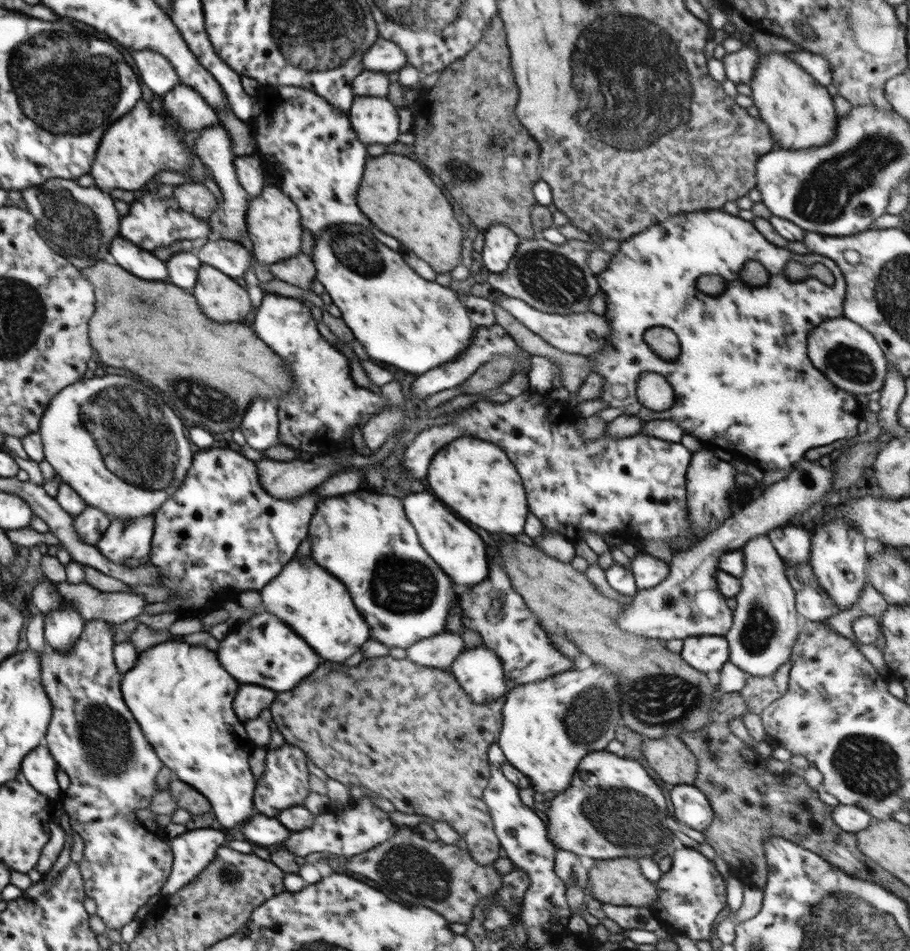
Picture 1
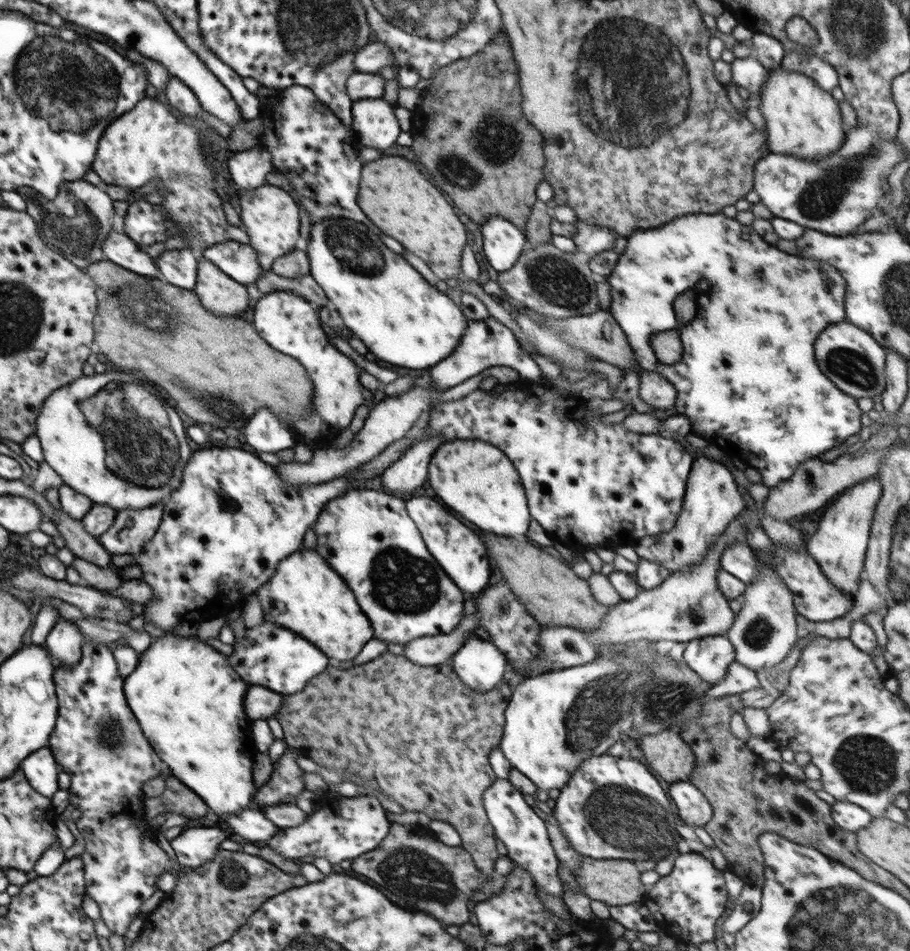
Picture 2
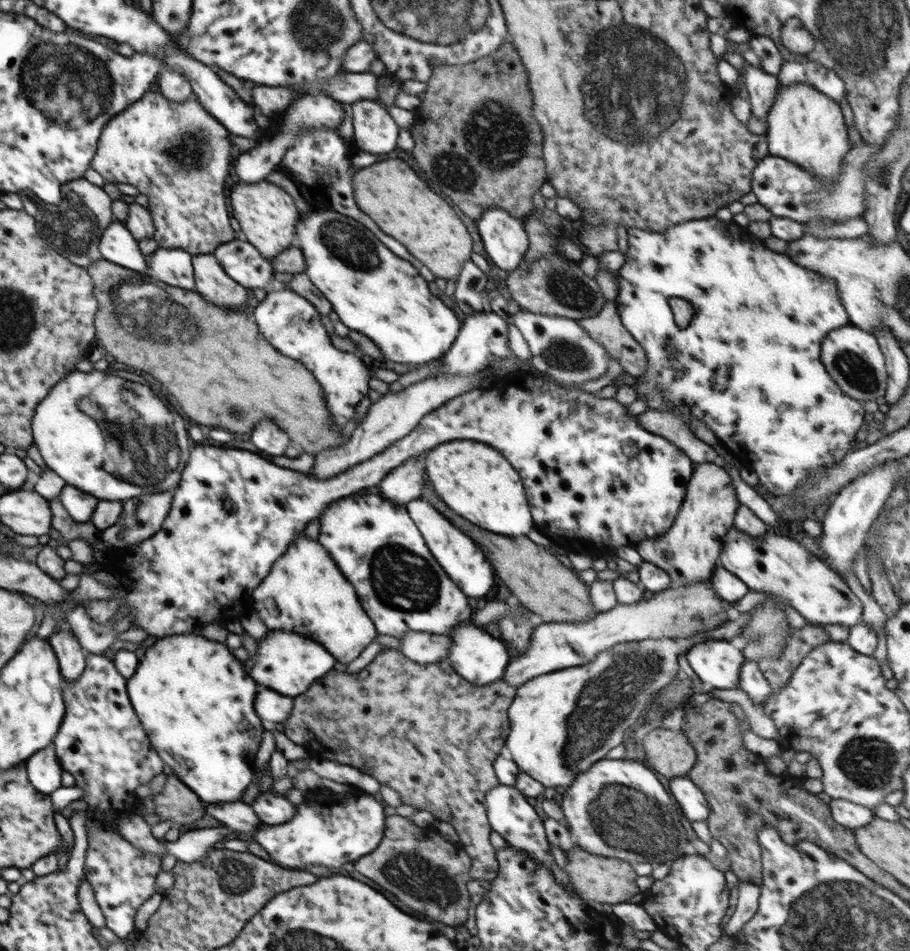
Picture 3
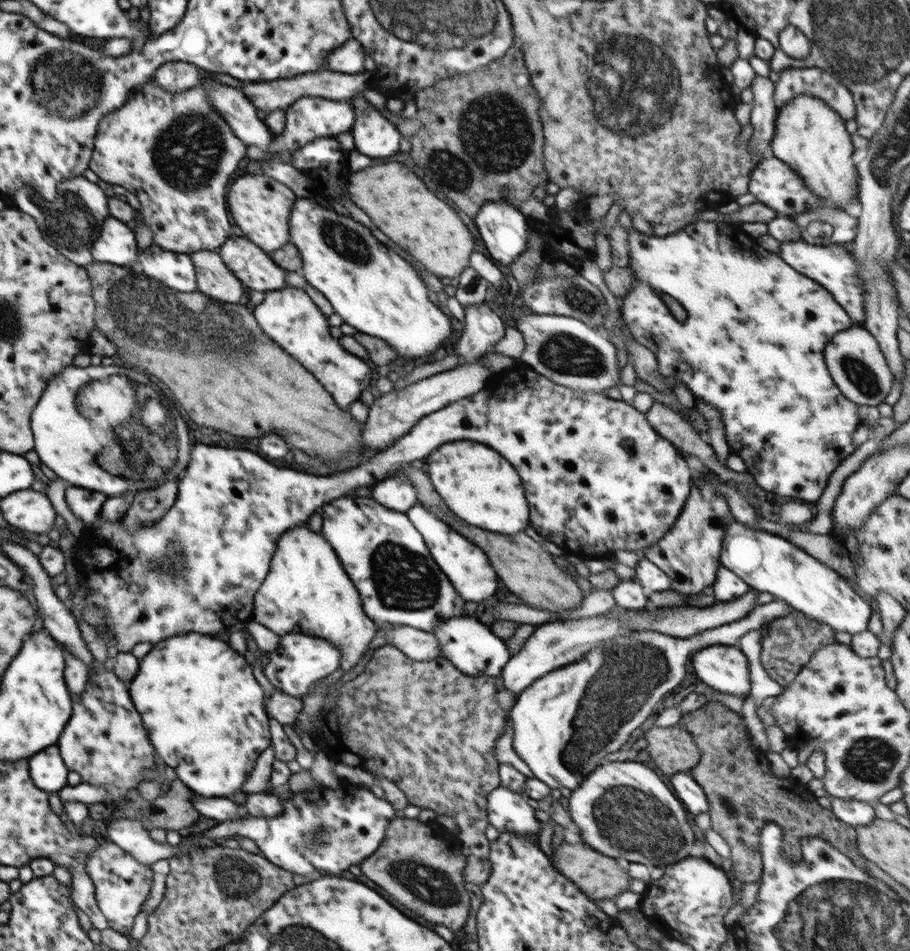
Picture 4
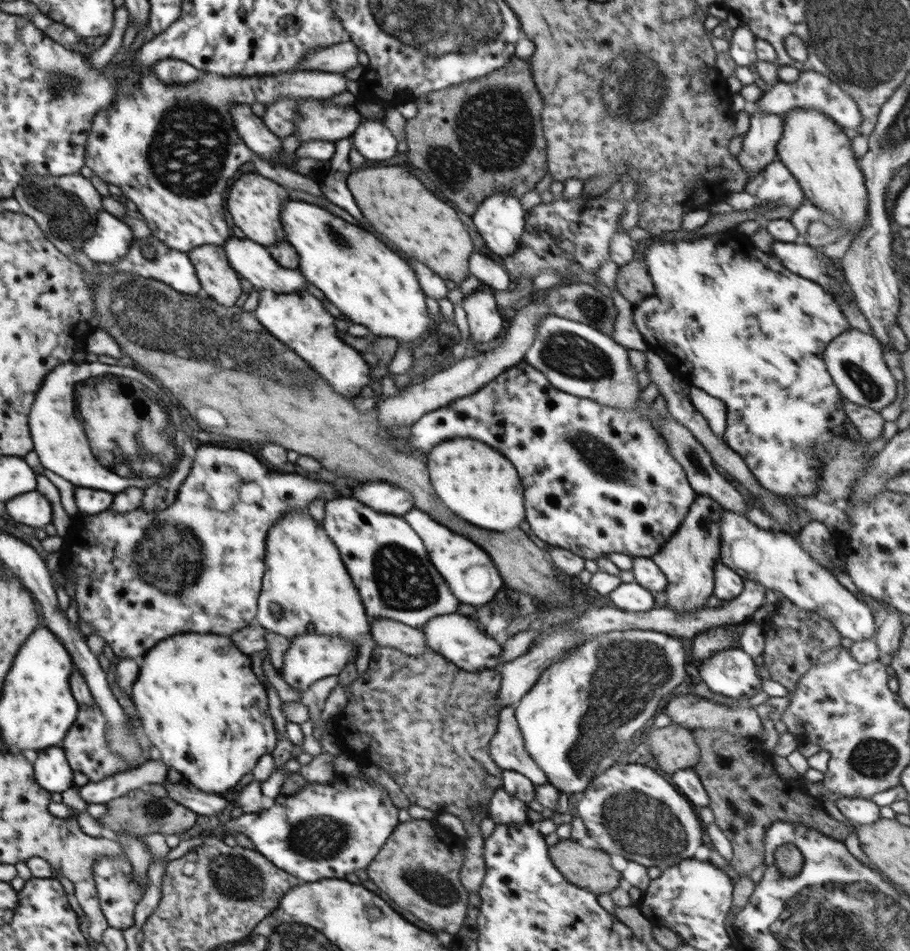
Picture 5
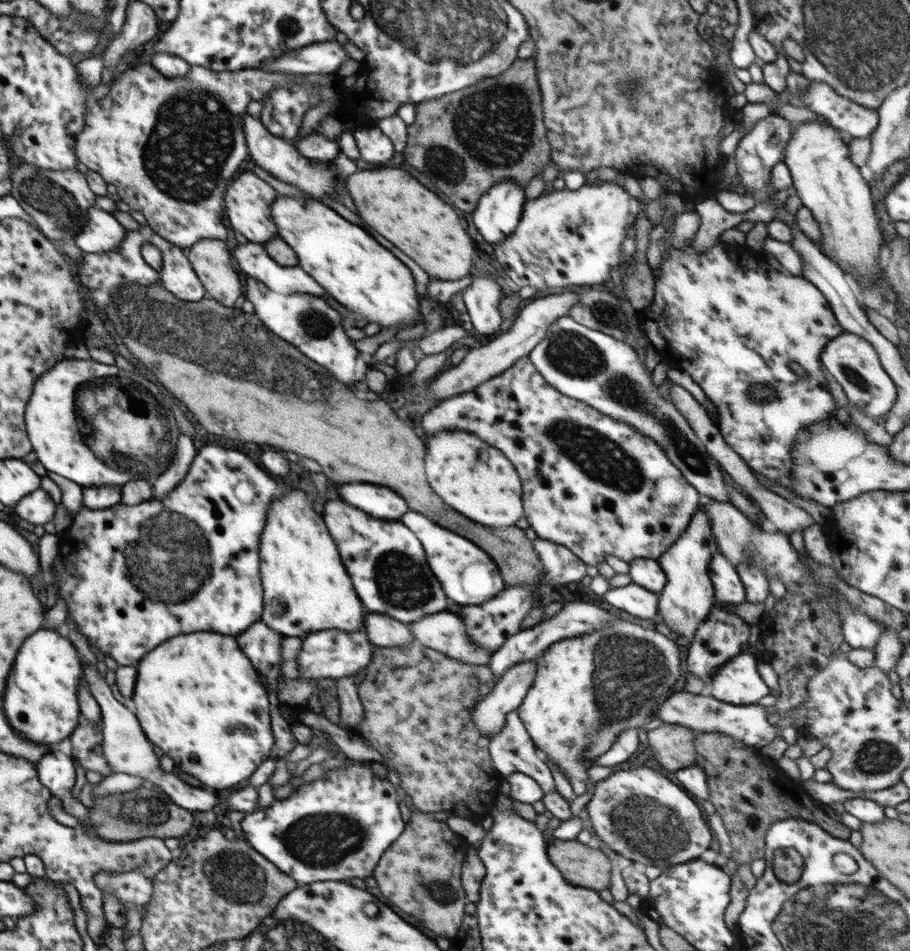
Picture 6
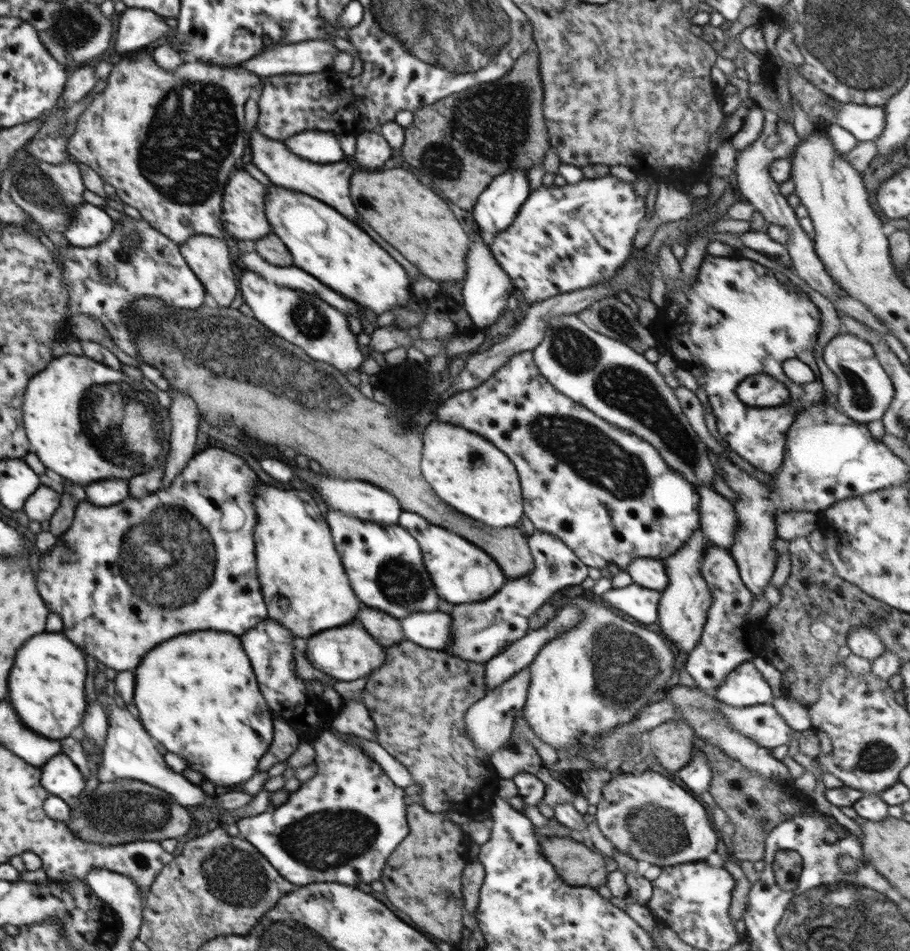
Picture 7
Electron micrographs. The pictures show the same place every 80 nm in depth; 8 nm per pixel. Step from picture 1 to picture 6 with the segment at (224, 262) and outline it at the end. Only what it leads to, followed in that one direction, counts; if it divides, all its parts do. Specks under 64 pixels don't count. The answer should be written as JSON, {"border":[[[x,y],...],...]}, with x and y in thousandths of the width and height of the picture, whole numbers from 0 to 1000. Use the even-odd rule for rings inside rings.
{"border":[[[274,253],[270,257],[259,256],[257,271],[264,281],[264,288],[288,297],[297,306],[307,308],[331,307],[347,312],[360,312],[356,303],[341,292],[327,279],[310,281],[295,269],[286,256]]]}

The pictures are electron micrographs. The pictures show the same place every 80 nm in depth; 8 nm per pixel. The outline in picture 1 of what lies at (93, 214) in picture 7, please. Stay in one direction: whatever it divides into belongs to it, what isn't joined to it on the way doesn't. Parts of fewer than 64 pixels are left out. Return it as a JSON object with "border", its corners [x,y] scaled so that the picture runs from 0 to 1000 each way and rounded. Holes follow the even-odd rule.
{"border":[[[134,248],[125,249],[120,257],[126,277],[151,292],[185,298],[185,283],[181,275]]]}

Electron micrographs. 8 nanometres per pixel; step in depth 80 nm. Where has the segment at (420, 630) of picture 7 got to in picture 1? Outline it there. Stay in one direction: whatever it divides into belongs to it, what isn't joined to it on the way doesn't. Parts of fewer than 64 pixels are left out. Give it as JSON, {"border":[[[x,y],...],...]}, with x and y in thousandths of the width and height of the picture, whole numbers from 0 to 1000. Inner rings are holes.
{"border":[[[532,677],[509,682],[493,706],[525,740],[554,733],[560,727],[556,722],[555,705],[549,691]]]}

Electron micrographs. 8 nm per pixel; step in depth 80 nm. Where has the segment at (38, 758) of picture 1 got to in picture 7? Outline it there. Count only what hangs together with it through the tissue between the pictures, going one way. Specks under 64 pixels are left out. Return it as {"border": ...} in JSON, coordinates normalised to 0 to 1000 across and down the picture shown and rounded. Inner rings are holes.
{"border":[[[68,791],[53,799],[45,808],[45,826],[55,836],[74,843],[77,851],[84,850],[95,822],[84,803]]]}

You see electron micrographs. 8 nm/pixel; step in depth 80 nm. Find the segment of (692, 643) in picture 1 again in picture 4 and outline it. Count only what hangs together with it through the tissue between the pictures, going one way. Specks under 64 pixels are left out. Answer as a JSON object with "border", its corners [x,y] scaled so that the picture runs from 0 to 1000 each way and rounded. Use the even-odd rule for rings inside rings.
{"border":[[[777,679],[763,687],[760,697],[766,713],[789,728],[818,733],[825,727],[823,696],[813,680]]]}

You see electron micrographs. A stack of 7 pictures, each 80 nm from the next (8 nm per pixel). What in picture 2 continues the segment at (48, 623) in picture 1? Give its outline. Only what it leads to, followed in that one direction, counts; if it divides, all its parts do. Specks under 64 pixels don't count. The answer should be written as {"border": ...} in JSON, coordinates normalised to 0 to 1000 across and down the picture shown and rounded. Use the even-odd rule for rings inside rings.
{"border":[[[67,650],[51,670],[48,679],[65,698],[86,698],[90,690],[92,668],[76,652]]]}

